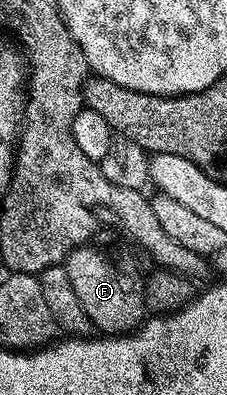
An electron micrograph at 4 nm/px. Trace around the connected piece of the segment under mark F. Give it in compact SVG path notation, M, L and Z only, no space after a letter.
M85 243L72 250L63 267L74 283L74 291L82 302L86 315L90 315L93 326L104 335L123 335L140 328L146 317L144 294L136 285L107 257L91 244Z

